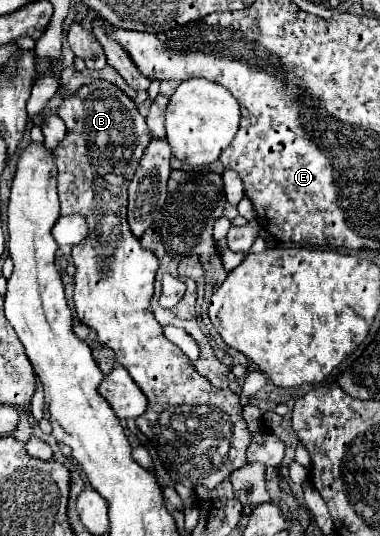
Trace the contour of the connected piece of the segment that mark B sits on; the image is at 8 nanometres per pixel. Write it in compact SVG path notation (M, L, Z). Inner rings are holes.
M96 79L78 93L66 97L58 111L60 119L66 123L66 137L52 151L58 169L58 195L64 213L78 213L88 221L88 237L84 243L74 245L72 259L76 265L74 275L74 307L78 319L96 331L98 343L114 351L116 363L124 365L132 375L136 385L148 399L144 415L136 419L138 429L156 447L156 453L166 467L174 483L182 483L194 491L194 487L218 487L232 471L244 467L246 449L250 445L250 431L242 417L242 407L238 405L238 395L232 389L218 389L210 385L206 377L194 371L188 357L164 337L160 323L156 321L150 299L154 295L154 275L158 271L158 259L152 251L142 249L140 241L132 235L126 221L128 203L128 183L142 159L144 149L150 143L146 119L138 113L134 101L116 85Z

